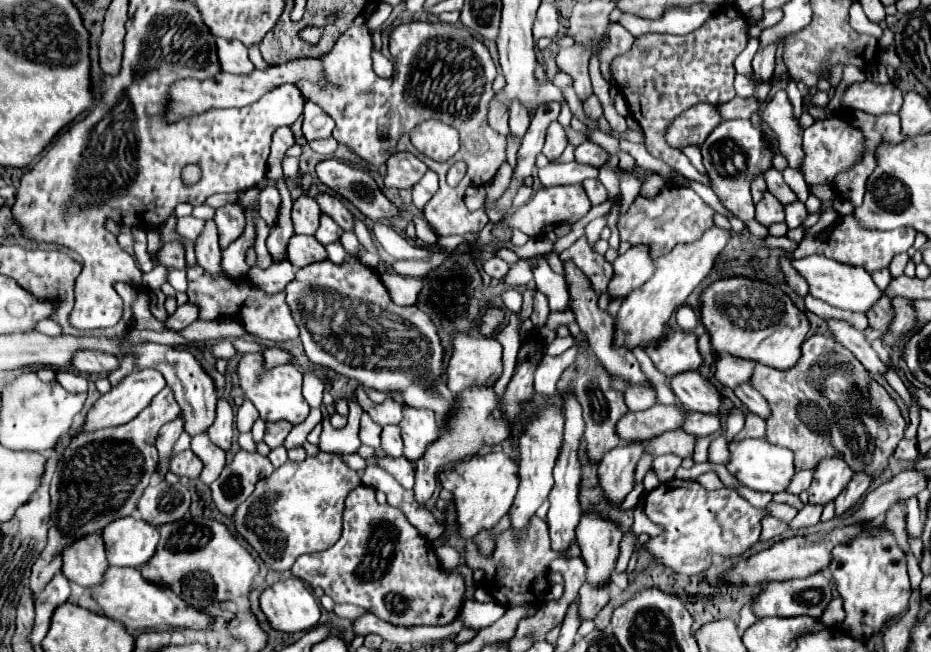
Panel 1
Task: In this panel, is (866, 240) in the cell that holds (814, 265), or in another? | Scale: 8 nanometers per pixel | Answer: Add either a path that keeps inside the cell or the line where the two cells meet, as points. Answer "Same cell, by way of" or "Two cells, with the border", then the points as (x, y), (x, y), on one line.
Two cells, with the border (793, 260), (800, 260), (801, 258), (818, 254), (846, 265), (855, 265), (867, 269), (872, 274)

